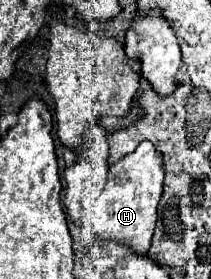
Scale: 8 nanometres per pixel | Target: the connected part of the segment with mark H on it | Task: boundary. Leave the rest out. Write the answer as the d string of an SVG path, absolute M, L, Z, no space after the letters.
M142 141L132 153L128 153L108 169L108 181L94 205L94 231L98 235L106 235L110 239L126 243L138 253L146 253L150 249L150 239L158 217L156 207L162 195L162 181L164 155L156 151L156 147L150 141Z

